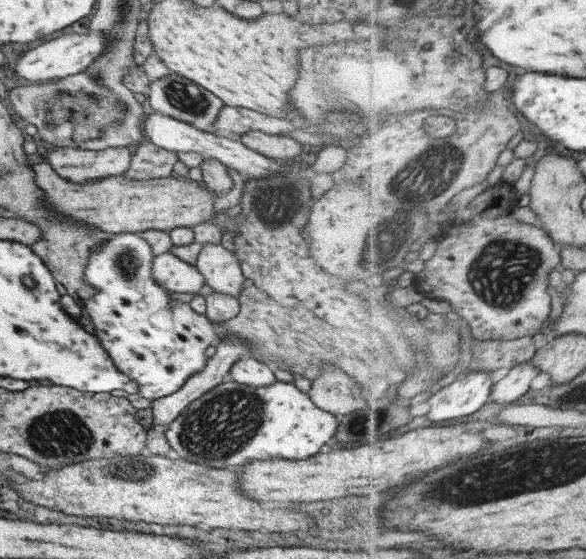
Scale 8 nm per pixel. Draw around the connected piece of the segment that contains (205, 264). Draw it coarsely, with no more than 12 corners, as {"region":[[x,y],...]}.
{"region":[[204,244],[196,266],[215,292],[240,297],[245,277],[233,251]]}

